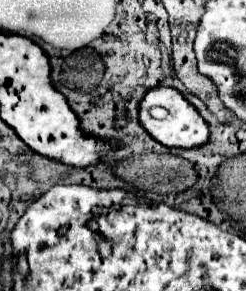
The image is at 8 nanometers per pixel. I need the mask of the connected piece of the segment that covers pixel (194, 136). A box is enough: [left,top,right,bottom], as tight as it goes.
[138,87,210,149]

